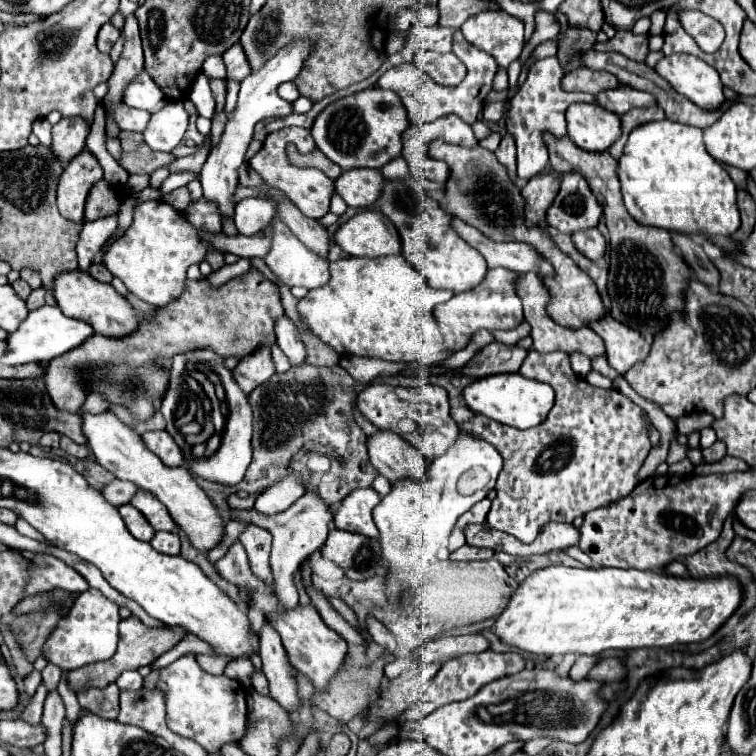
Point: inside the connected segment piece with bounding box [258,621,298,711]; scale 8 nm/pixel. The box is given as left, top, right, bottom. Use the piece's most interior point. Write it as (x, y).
(275, 664)

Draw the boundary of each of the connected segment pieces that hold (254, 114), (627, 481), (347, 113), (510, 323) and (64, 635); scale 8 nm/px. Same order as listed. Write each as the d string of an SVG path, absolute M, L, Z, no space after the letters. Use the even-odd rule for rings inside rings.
M306 41L290 43L276 57L272 57L260 71L248 75L240 83L236 111L228 119L226 129L222 133L222 139L220 139L218 145L210 152L204 163L204 167L202 167L202 173L200 173L200 183L202 183L202 189L204 189L204 197L218 207L218 211L220 211L220 215L224 219L230 219L234 215L234 193L236 193L236 187L238 187L236 169L244 161L246 149L248 149L248 145L252 141L254 125L260 119L264 119L264 117L272 117L272 115L286 117L286 115L294 113L292 111L292 103L290 101L284 101L284 99L280 99L276 95L276 87L282 81L292 81L298 75L300 67L302 67L302 61L308 57L308 53L310 53L310 45Z
M530 349L520 373L546 381L558 391L554 409L542 425L522 431L476 415L476 419L462 423L460 429L490 441L504 459L496 481L496 499L492 501L486 523L492 529L512 533L520 541L530 543L546 521L572 523L574 517L586 511L626 497L638 483L636 473L652 445L644 411L620 391L600 389L578 377L566 353L536 353Z
M370 87L328 105L312 125L318 149L344 171L354 167L382 169L402 153L402 133L408 127L408 113L394 91Z
M490 269L486 279L472 289L470 293L476 295L464 295L458 293L454 295L450 301L438 305L438 309L434 309L436 321L442 329L442 335L446 337L446 347L460 351L466 347L466 343L470 341L470 337L478 331L478 329L514 329L516 325L522 323L522 303L518 301L516 293L514 293L514 273L508 269Z
M88 589L78 595L70 613L58 621L56 629L44 643L44 651L48 653L48 659L54 665L60 665L60 669L64 671L78 669L82 665L88 665L90 661L104 661L106 657L114 655L118 643L118 623L118 605L98 593L98 589Z

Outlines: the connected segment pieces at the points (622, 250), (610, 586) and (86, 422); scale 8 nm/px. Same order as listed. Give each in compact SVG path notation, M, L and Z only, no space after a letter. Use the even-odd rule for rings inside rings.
M544 133L544 141L550 153L550 167L564 173L580 173L598 203L604 207L604 221L610 231L610 277L608 277L608 293L610 293L610 313L614 319L638 329L648 341L652 333L658 333L666 327L668 315L682 309L682 289L686 289L686 281L690 279L690 269L684 265L682 255L672 245L670 233L666 229L642 225L630 217L626 207L622 205L620 185L616 177L616 159L608 151L592 153L580 149L570 141L568 135L554 137L552 133Z
M550 565L544 569L534 571L530 577L526 577L510 595L508 605L500 615L494 619L494 635L510 647L516 647L530 655L540 657L558 657L566 653L574 655L598 655L606 649L638 649L638 647L668 647L674 643L696 643L708 639L740 605L740 585L734 579L676 579L668 577L664 573L654 571L638 571L638 569L616 569L616 567L602 567L602 569L588 569L588 567L566 567L566 565Z
M102 411L98 415L92 413L80 413L82 417L82 433L86 437L86 443L96 457L96 461L108 469L112 475L124 481L132 481L136 487L150 491L156 495L166 509L170 511L172 519L178 523L180 529L190 537L190 543L202 551L210 551L216 547L224 535L224 523L220 519L220 513L216 505L206 497L202 487L192 479L186 467L168 467L162 463L162 459L146 449L142 437L122 423L112 411Z

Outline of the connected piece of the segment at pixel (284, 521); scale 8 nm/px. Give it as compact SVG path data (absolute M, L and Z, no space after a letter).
M308 493L308 495L302 495L286 511L276 513L276 515L264 515L254 509L230 509L230 513L234 513L244 523L264 527L274 535L272 555L270 555L270 567L272 567L272 575L274 575L274 583L272 583L274 593L276 593L282 609L294 609L298 605L298 587L294 583L294 573L300 569L302 561L312 551L316 551L318 547L324 545L326 535L328 535L328 523L332 521L330 509L326 505L322 505L322 499L316 493Z

